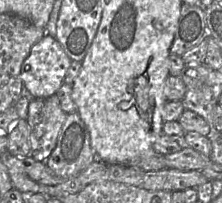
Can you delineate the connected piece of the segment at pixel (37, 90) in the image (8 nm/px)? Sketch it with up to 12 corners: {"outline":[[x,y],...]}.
{"outline":[[46,34],[22,64],[34,98],[55,95],[71,62]]}

